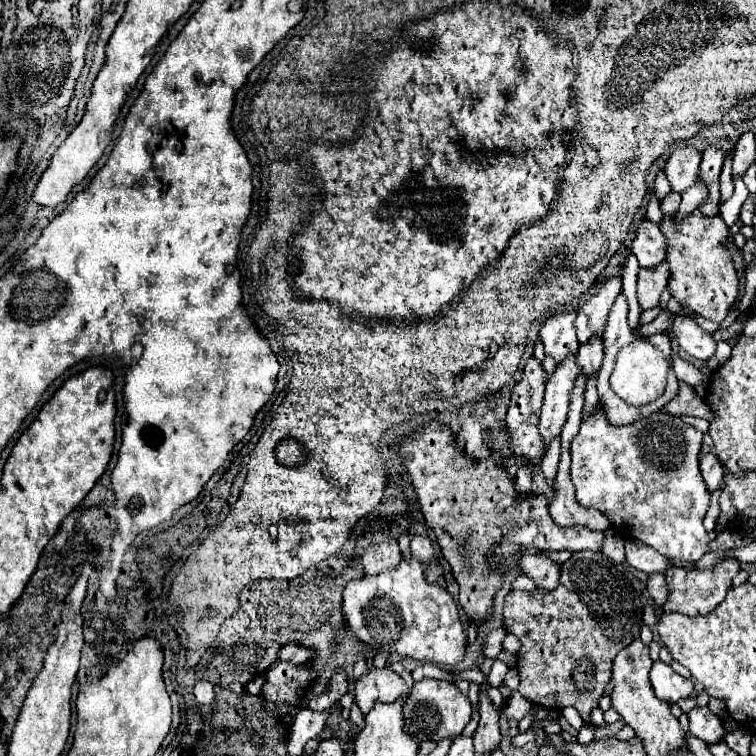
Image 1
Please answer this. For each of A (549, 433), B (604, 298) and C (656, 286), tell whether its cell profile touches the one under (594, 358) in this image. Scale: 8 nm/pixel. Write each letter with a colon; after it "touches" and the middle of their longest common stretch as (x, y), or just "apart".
A: touches (577, 365)
B: touches (591, 338)
C: apart

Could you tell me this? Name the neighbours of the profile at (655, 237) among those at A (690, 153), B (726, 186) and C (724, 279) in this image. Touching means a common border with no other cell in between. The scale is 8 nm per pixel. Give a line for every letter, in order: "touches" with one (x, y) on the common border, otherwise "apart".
A: apart
B: apart
C: touches (665, 240)

